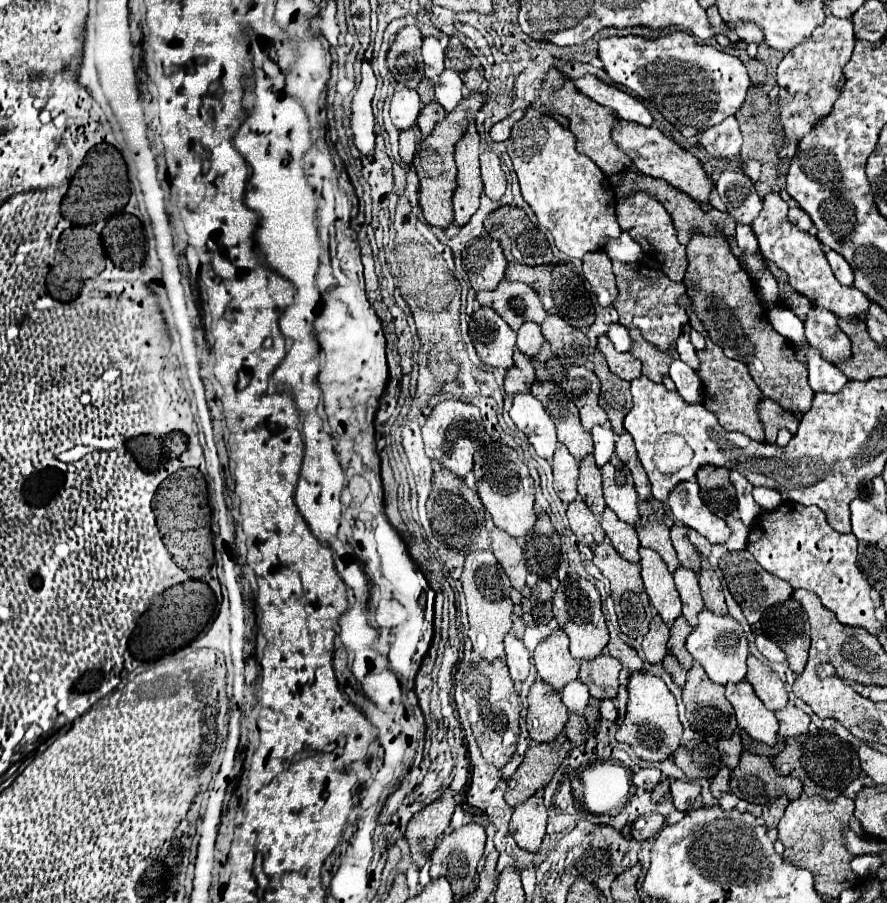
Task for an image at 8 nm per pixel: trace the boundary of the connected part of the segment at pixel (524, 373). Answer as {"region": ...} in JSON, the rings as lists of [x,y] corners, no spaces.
{"region":[[[516,348],[514,350],[514,366],[506,370],[504,390],[510,396],[514,396],[518,392],[530,392],[530,386],[534,380],[536,380],[536,376],[534,376],[534,368],[530,364],[530,358]]]}

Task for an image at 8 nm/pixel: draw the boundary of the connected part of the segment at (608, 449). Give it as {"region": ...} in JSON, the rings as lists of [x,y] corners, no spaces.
{"region":[[[600,424],[592,428],[592,438],[594,438],[594,458],[598,466],[604,466],[604,462],[608,462],[608,458],[614,454],[614,442],[616,436],[610,428],[610,424]]]}

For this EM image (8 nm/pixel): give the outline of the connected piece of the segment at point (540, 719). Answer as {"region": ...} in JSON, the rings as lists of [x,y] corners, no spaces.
{"region":[[[536,680],[528,692],[528,704],[526,728],[530,738],[536,742],[552,742],[552,738],[564,730],[568,720],[560,692],[556,692],[544,680]]]}

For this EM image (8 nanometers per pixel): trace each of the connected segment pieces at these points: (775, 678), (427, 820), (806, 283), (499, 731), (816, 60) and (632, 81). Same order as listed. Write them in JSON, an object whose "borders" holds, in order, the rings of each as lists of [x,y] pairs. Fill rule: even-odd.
{"borders":[[[[748,656],[748,674],[746,680],[752,684],[756,696],[764,702],[770,710],[780,710],[788,704],[788,692],[784,688],[784,682],[780,676],[762,660],[756,656]]],[[[448,788],[440,794],[438,800],[434,800],[432,804],[428,804],[426,808],[422,808],[420,812],[414,814],[414,818],[408,822],[406,828],[406,840],[410,844],[410,852],[412,852],[412,860],[422,866],[426,862],[426,858],[430,856],[430,852],[436,846],[438,836],[442,836],[442,832],[448,828],[450,824],[450,816],[456,808],[456,800],[454,800],[454,792]],[[424,836],[424,844],[418,844],[418,838]]],[[[770,192],[764,198],[764,208],[762,212],[756,216],[756,220],[752,222],[752,230],[760,242],[760,250],[762,256],[776,262],[780,270],[784,270],[790,276],[792,286],[804,294],[806,298],[810,298],[810,302],[814,306],[826,308],[836,316],[848,318],[848,316],[858,316],[864,318],[864,310],[868,310],[868,296],[864,292],[860,292],[858,288],[846,288],[842,286],[834,274],[832,268],[828,266],[828,260],[822,252],[822,244],[816,240],[816,236],[812,234],[804,234],[802,230],[796,230],[796,226],[792,226],[788,222],[788,204],[780,198],[780,194]]],[[[466,646],[456,672],[462,676],[460,682],[464,688],[464,706],[468,710],[472,732],[484,754],[484,760],[494,764],[496,768],[502,768],[516,750],[520,720],[520,694],[516,692],[512,678],[508,676],[506,660],[496,658],[492,662],[486,662]]],[[[832,14],[826,16],[826,22],[818,26],[808,38],[808,42],[802,42],[796,46],[796,50],[790,50],[784,60],[778,66],[778,106],[780,106],[780,122],[786,130],[786,136],[798,144],[800,138],[812,128],[812,122],[816,118],[822,118],[832,110],[832,104],[838,98],[838,84],[844,84],[842,68],[852,56],[854,50],[854,26],[850,18],[832,18]]],[[[674,32],[656,40],[642,36],[604,38],[600,40],[598,56],[606,74],[632,94],[648,100],[656,110],[686,138],[720,124],[724,118],[734,116],[744,104],[750,86],[744,64],[714,46],[698,44],[686,32]]]]}

